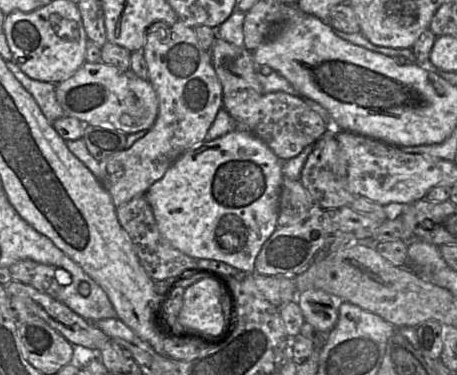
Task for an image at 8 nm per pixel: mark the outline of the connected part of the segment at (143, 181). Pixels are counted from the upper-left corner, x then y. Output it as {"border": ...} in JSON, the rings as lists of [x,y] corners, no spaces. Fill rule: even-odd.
{"border":[[[178,20],[172,26],[156,22],[149,28],[142,49],[149,81],[158,96],[157,119],[147,134],[129,149],[114,153],[100,162],[100,182],[116,208],[143,195],[182,154],[205,142],[218,111],[223,107],[222,85],[212,57],[201,46],[193,27]]]}

